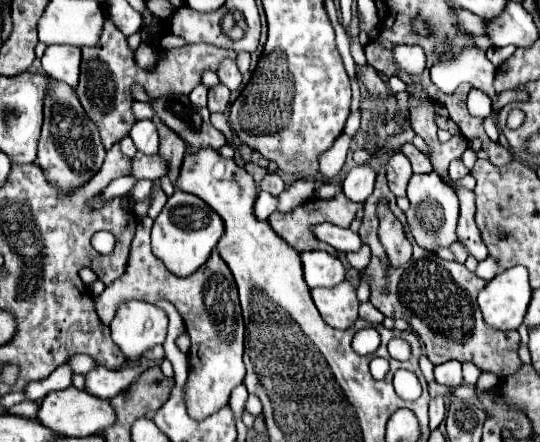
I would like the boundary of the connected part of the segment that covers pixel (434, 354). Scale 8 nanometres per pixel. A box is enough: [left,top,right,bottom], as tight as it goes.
[370,252,522,380]

